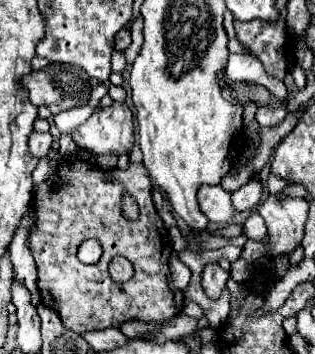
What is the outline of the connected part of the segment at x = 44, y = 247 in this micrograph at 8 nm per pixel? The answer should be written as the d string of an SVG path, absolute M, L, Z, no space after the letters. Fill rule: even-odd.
M79 156L65 158L63 164L59 166L59 170L53 174L53 178L47 180L43 186L35 188L33 210L37 214L37 222L31 232L29 242L31 242L33 258L35 258L37 270L39 270L37 284L39 284L41 300L43 300L43 304L53 308L61 316L63 324L69 330L81 334L81 332L87 332L93 328L119 328L123 322L133 320L133 318L143 320L143 322L171 320L181 312L183 292L173 286L171 272L167 266L173 246L171 246L167 228L163 226L163 220L159 218L159 214L153 206L151 184L149 184L149 176L147 176L147 170L143 168L143 164L131 164L129 170L125 170L125 172L119 172L119 170L105 172L101 168L87 164ZM109 176L115 176L117 182L111 182ZM123 194L129 194L137 202L137 206L139 206L137 220L129 220L123 216L123 210L121 210ZM81 238L99 240L103 254L97 264L87 266L77 260L77 246L81 244ZM115 256L125 256L135 268L133 278L127 280L125 284L115 284L107 274L107 266L109 266L111 258L115 258Z

